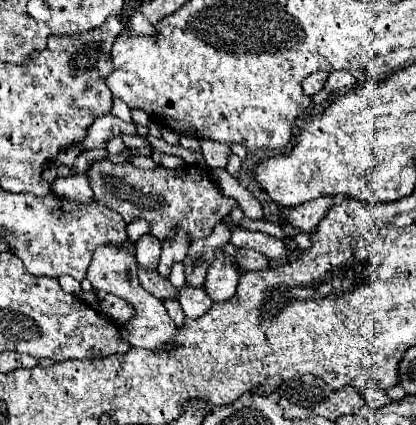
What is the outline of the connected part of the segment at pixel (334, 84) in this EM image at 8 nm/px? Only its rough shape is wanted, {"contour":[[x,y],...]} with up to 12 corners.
{"contour":[[350,71],[328,75],[326,87],[344,94],[356,85]]}

